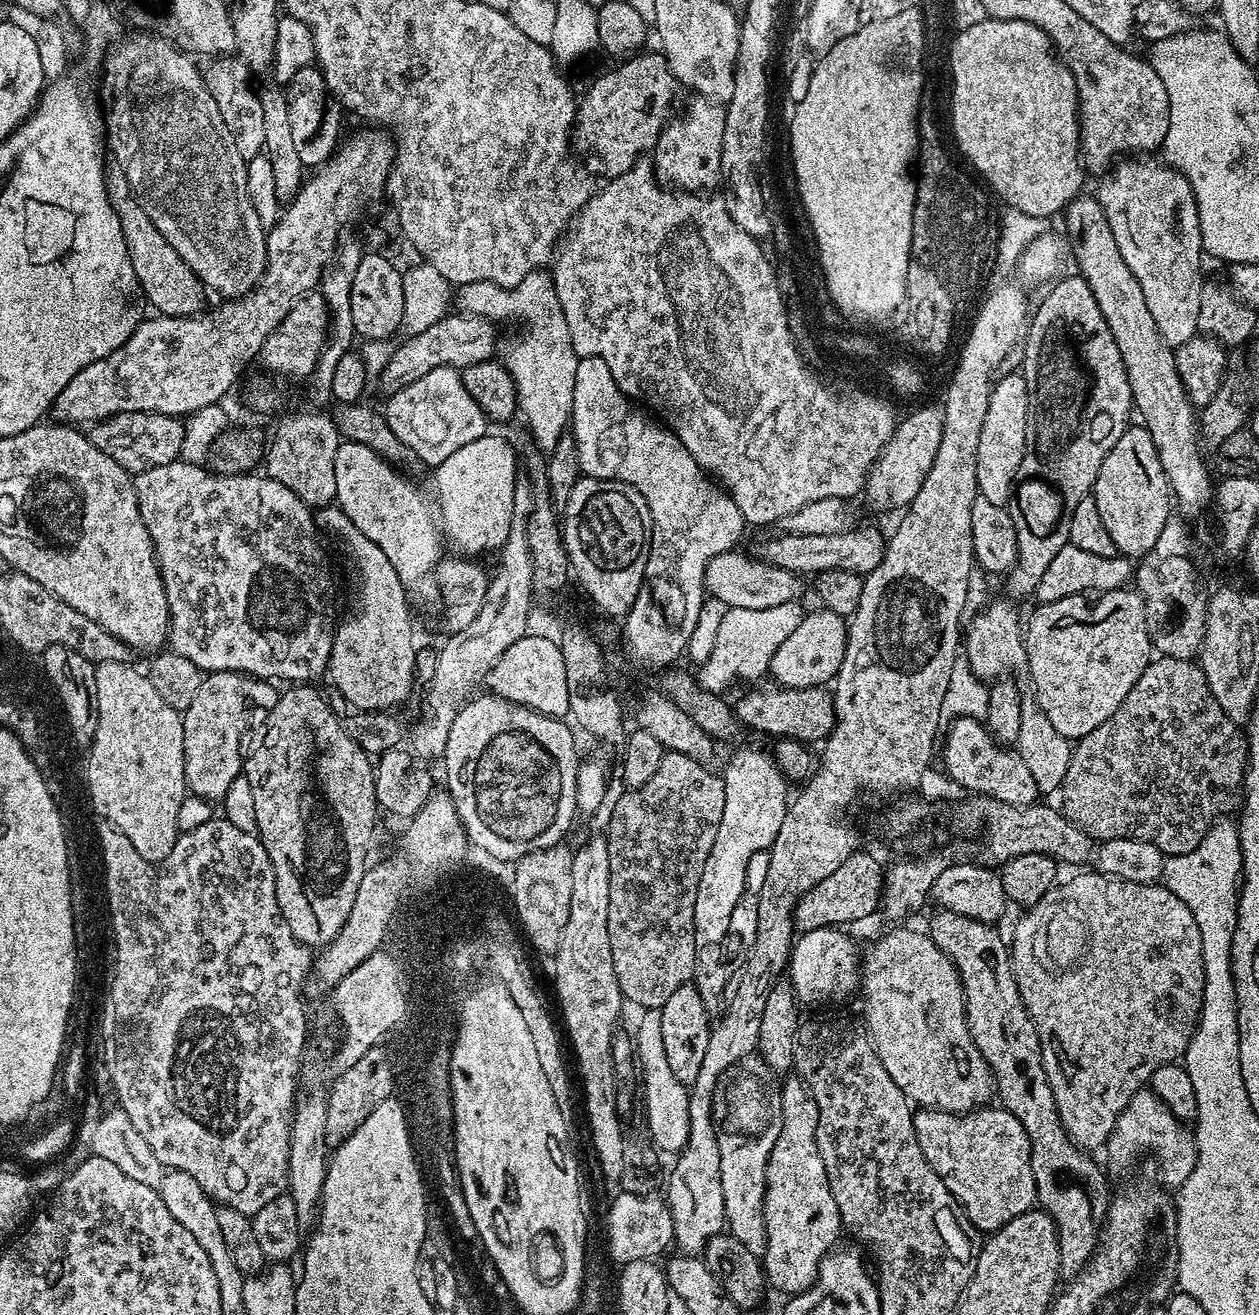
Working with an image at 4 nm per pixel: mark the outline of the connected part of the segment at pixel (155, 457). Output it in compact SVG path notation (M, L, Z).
M120 412L108 420L99 421L87 429L86 435L102 454L110 454L118 466L130 473L154 470L154 466L166 466L181 459L185 421L179 416L167 416L157 412Z

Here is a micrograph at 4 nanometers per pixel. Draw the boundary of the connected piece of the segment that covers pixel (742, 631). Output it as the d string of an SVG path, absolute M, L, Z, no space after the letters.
M799 603L782 606L770 606L760 610L729 608L718 628L714 648L704 664L699 665L698 679L700 687L715 694L727 693L728 684L735 680L756 680L768 672L768 663L772 661L774 650L790 638L794 626L798 626L802 615Z

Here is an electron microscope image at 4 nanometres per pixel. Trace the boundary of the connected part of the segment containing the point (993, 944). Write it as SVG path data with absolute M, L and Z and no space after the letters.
M936 910L928 928L926 927L926 935L934 942L934 946L938 946L938 950L949 956L958 970L964 991L964 1013L968 1019L970 1038L990 1066L998 1100L1000 1096L999 1103L1007 1112L1014 1114L1018 1122L1022 1122L1022 1130L1026 1130L1030 1138L1030 1166L1034 1170L1036 1204L1048 1212L1056 1223L1061 1273L1065 1277L1075 1278L1084 1271L1100 1247L1100 1230L1110 1203L1108 1180L1104 1177L1103 1170L1088 1157L1091 1155L1078 1147L1062 1126L1062 1118L1054 1102L1054 1090L1046 1078L1036 1023L1030 1018L1022 1002L1012 969L1012 953L1005 937L1004 940L1000 937L998 929L999 927L976 920L973 916Z

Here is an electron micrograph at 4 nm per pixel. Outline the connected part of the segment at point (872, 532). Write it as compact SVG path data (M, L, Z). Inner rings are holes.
M854 528L834 534L794 534L793 536L772 534L769 540L761 542L758 556L764 563L773 564L782 570L790 570L793 574L801 574L800 572L819 574L829 572L831 568L861 574L873 572L884 557L885 533L880 533L876 528Z

